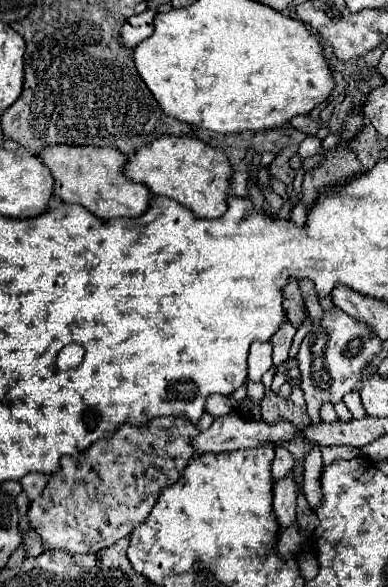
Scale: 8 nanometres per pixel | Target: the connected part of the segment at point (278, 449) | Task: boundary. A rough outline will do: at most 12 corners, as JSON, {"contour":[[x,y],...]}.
{"contour":[[275,446],[273,478],[291,472],[295,458],[285,446]]}

